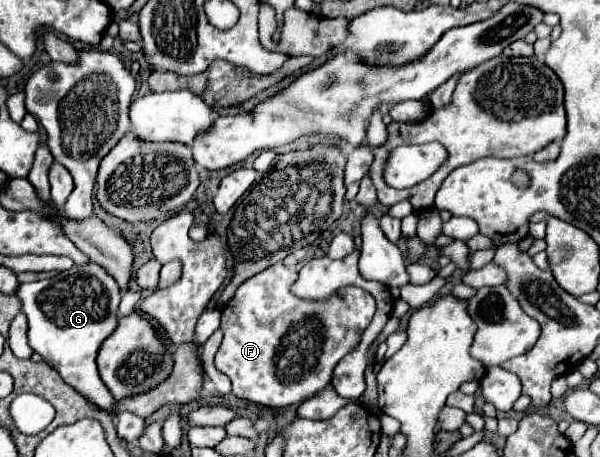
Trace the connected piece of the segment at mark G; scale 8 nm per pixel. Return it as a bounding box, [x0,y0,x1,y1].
[16,263,120,411]

